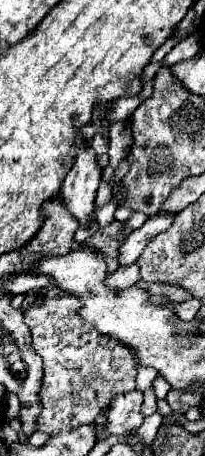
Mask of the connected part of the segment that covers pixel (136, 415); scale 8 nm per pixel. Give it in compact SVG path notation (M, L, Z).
M134 390L112 400L112 408L108 412L108 422L102 426L108 434L125 434L130 428L136 430L144 422L142 414L142 392Z

